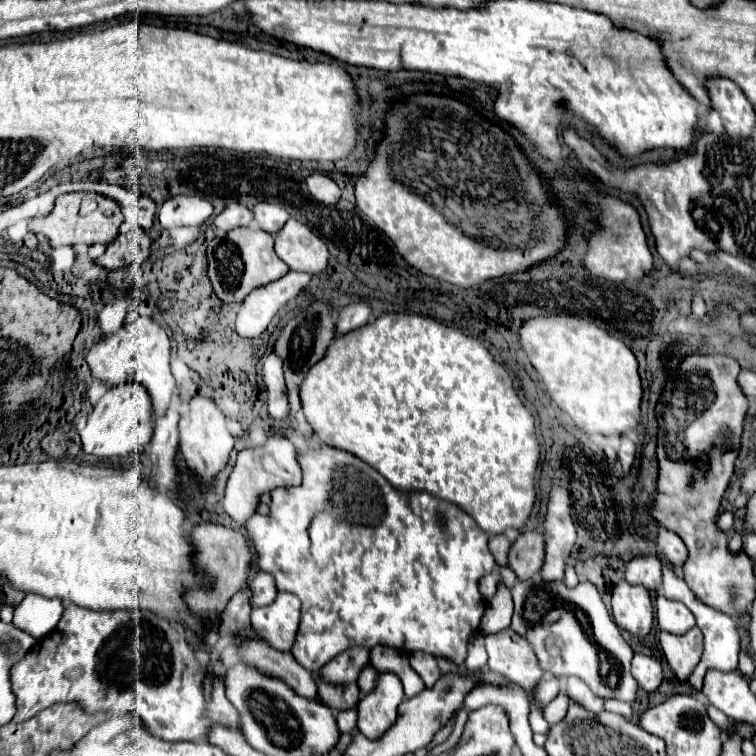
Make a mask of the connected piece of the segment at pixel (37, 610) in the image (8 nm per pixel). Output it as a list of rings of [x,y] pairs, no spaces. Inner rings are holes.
[[[28,593],[14,611],[12,623],[22,631],[30,633],[34,639],[42,639],[56,627],[64,607],[60,599],[48,599],[36,593]]]

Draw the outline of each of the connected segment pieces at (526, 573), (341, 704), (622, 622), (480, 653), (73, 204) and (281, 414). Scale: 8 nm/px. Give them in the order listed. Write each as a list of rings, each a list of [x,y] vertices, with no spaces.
[[[524,531],[514,541],[510,555],[508,555],[508,567],[516,573],[520,581],[532,579],[536,573],[540,573],[544,561],[544,537],[536,531]]]
[[[316,683],[318,697],[334,711],[344,711],[356,707],[360,699],[360,689],[356,683],[348,683],[348,687],[332,687],[332,683]]]
[[[620,581],[612,593],[614,621],[636,637],[646,637],[654,627],[650,593],[640,585]]]
[[[476,633],[470,639],[470,645],[468,645],[466,667],[468,669],[482,669],[482,667],[486,667],[486,661],[488,661],[488,655],[484,651],[484,635],[482,633]]]
[[[66,193],[56,199],[56,205],[50,215],[38,217],[30,221],[30,229],[34,233],[42,233],[50,239],[52,247],[60,245],[108,245],[116,239],[118,227],[124,223],[124,213],[114,199],[108,199],[98,193]]]
[[[270,353],[264,359],[262,373],[264,373],[264,383],[266,383],[266,395],[268,395],[268,413],[274,419],[286,419],[290,409],[288,409],[288,397],[286,397],[286,385],[284,385],[280,357]]]

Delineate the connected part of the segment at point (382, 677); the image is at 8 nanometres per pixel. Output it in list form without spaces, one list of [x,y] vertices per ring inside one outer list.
[[[380,673],[376,687],[358,703],[358,731],[368,739],[378,739],[398,715],[398,705],[404,699],[404,689],[394,673]]]

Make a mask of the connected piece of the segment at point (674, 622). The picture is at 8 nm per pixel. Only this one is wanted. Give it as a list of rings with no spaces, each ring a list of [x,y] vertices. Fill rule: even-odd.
[[[664,595],[656,597],[656,619],[658,619],[660,629],[670,631],[674,635],[682,635],[684,631],[688,631],[696,625],[694,615],[690,613],[690,609],[684,603],[666,599]]]

